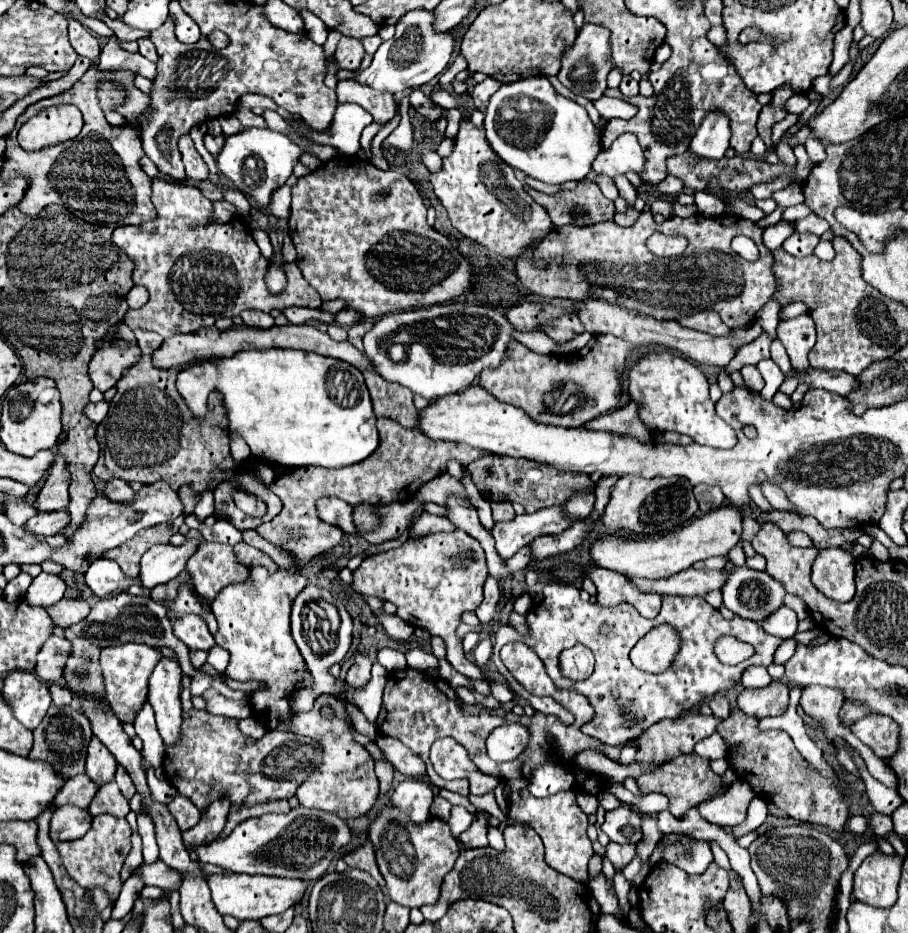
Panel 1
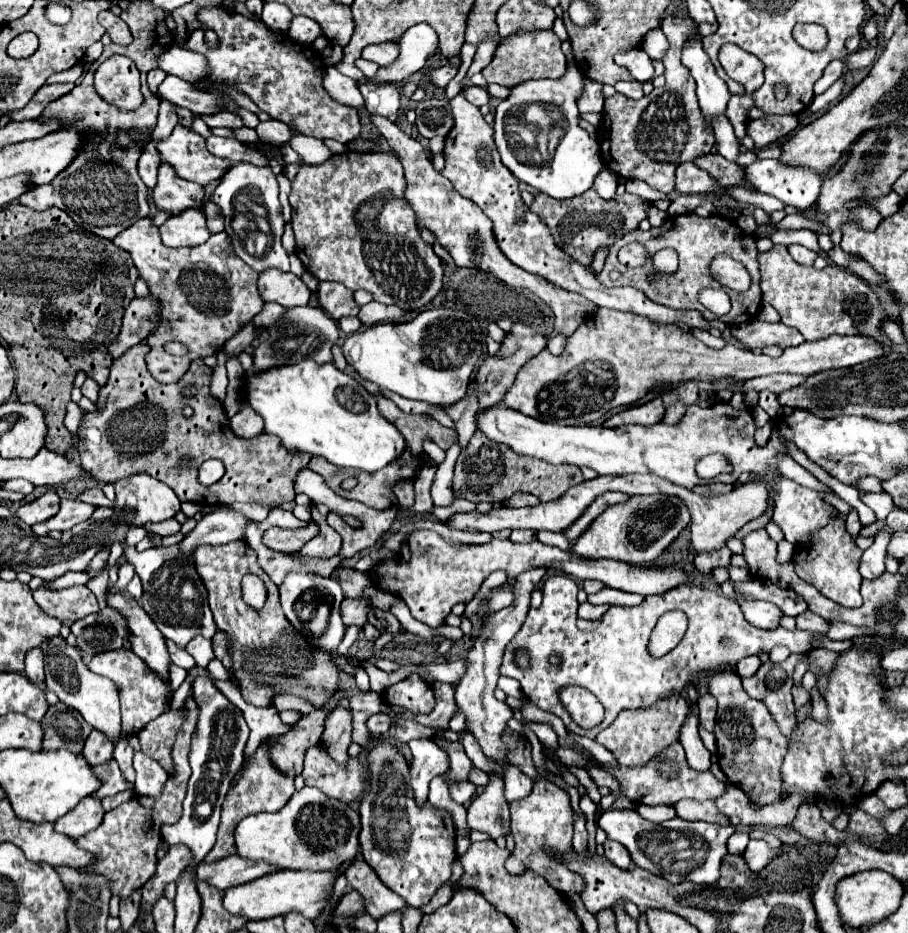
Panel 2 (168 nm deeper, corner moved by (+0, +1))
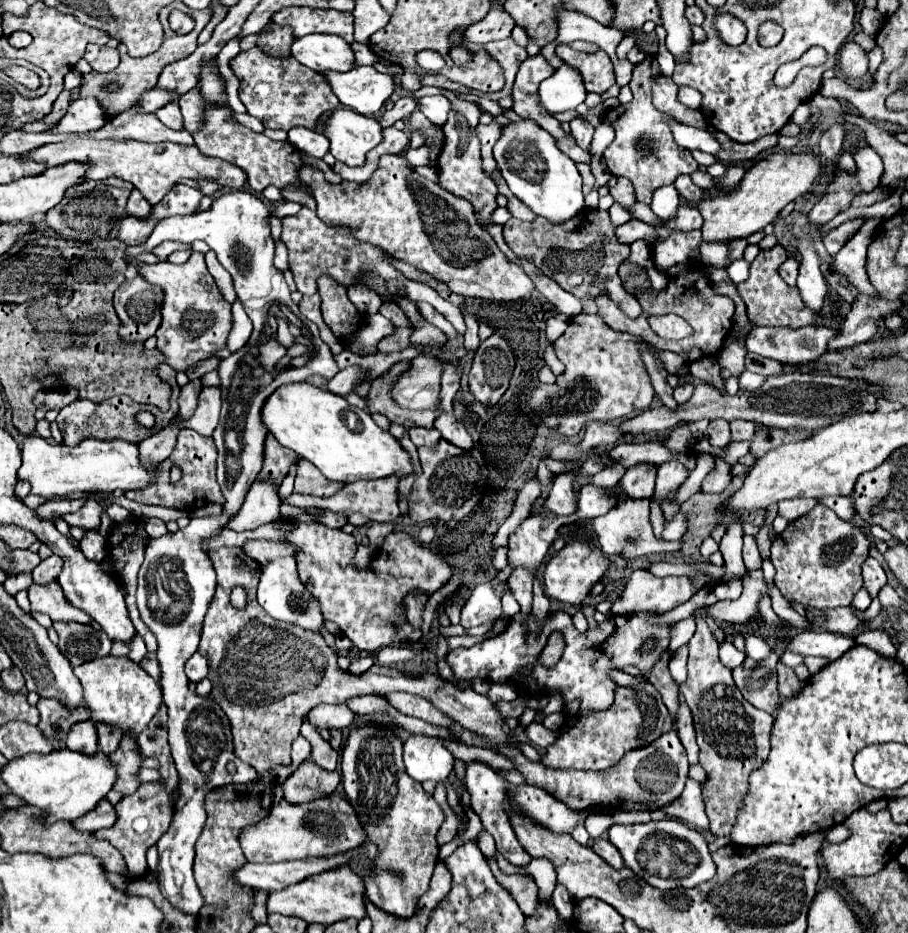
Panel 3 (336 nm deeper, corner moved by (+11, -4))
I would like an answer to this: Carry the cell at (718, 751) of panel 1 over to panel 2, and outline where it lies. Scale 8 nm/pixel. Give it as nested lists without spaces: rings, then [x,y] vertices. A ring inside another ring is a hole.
[[[690,713],[688,721],[680,729],[680,743],[686,751],[686,759],[688,759],[690,767],[694,767],[698,771],[710,769],[714,753],[708,751],[706,745],[702,743],[702,739],[698,735],[698,719],[696,719],[694,713]]]

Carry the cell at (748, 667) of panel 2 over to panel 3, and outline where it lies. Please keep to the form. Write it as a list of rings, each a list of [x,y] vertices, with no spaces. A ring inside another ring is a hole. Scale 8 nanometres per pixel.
[[[725,640],[725,642],[719,646],[719,658],[721,658],[721,662],[723,662],[725,666],[735,668],[735,666],[739,666],[739,664],[745,660],[745,654],[743,654],[741,650],[737,650],[731,642]]]

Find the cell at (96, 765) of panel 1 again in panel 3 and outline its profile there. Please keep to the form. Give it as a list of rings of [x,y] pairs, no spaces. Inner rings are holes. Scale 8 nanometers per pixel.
[[[85,720],[73,724],[67,736],[67,748],[85,752],[85,754],[95,754],[97,752],[97,732],[95,732],[95,722]]]

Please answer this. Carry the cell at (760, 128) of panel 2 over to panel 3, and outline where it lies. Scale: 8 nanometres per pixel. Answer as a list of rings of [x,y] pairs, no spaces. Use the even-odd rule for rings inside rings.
[[[713,132],[715,140],[721,144],[719,152],[715,154],[715,158],[719,162],[727,162],[727,164],[739,164],[739,162],[749,162],[753,160],[757,154],[761,154],[763,150],[769,150],[773,146],[777,146],[777,138],[779,136],[765,136],[763,140],[755,142],[755,144],[739,144],[729,140],[723,132]]]

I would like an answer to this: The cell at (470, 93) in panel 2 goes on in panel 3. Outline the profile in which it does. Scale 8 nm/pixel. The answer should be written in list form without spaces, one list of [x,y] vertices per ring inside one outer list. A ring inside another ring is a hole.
[[[441,94],[435,96],[423,96],[419,98],[419,110],[425,114],[427,120],[431,120],[435,126],[443,126],[447,120],[447,112],[449,112],[449,100]]]

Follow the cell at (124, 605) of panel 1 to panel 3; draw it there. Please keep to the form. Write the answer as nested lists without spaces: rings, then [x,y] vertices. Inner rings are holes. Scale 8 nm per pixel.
[[[53,622],[53,628],[59,634],[59,650],[71,662],[79,666],[83,662],[107,656],[111,650],[111,640],[101,632],[99,626],[71,624],[71,622]]]

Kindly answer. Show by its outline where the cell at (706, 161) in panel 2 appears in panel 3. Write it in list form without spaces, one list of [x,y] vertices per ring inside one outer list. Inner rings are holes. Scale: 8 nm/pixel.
[[[697,170],[691,174],[691,180],[695,186],[703,188],[703,190],[711,190],[713,188],[713,182],[711,182],[711,176],[705,172],[705,170]]]

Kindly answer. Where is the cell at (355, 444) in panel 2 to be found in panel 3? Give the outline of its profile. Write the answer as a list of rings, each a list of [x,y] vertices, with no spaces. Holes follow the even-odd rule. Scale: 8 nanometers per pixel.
[[[297,382],[277,388],[267,398],[261,416],[263,424],[285,448],[313,462],[329,480],[343,484],[389,476],[403,480],[415,472],[409,452],[397,438],[379,428],[365,410],[349,406],[345,398],[313,384]]]

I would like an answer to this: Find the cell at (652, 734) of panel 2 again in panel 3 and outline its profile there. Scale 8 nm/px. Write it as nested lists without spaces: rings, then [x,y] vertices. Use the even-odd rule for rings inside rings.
[[[643,682],[633,686],[617,686],[613,706],[603,712],[589,712],[589,716],[579,716],[577,722],[569,730],[561,732],[547,748],[545,756],[541,756],[541,762],[549,768],[605,770],[617,764],[625,752],[651,744],[671,728],[673,718],[653,684]]]

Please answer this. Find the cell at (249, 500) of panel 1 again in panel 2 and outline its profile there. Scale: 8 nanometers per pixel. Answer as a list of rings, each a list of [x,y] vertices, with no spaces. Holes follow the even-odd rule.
[[[140,343],[126,351],[122,357],[114,359],[110,367],[108,383],[100,389],[98,411],[88,413],[78,429],[78,451],[82,457],[82,467],[102,485],[118,479],[130,479],[138,473],[148,473],[168,487],[174,489],[180,501],[194,501],[200,505],[224,505],[224,503],[258,503],[258,505],[274,505],[284,501],[294,501],[294,477],[296,473],[308,465],[310,455],[296,455],[280,445],[280,439],[274,435],[258,435],[252,439],[240,439],[228,427],[228,415],[224,415],[224,405],[210,395],[212,367],[204,363],[204,359],[194,359],[186,375],[172,385],[156,381],[146,367],[146,353],[150,345]],[[194,387],[196,395],[188,397],[182,389]],[[206,459],[220,459],[226,467],[224,477],[204,487],[198,483],[198,467]]]

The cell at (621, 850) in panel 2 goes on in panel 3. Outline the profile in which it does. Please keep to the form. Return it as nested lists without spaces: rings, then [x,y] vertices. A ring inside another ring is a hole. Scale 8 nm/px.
[[[597,838],[593,842],[593,852],[599,854],[607,864],[611,864],[613,868],[621,868],[623,866],[623,860],[621,860],[621,854],[617,852],[617,848],[613,848],[613,844],[609,844],[609,840],[605,838]]]

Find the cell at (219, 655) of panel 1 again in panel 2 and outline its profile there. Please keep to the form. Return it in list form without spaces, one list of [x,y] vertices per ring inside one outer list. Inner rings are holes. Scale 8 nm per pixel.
[[[212,659],[212,661],[208,663],[208,671],[210,671],[216,679],[220,679],[220,681],[226,681],[226,679],[230,677],[230,673],[226,671],[226,667],[224,667],[218,659]]]

